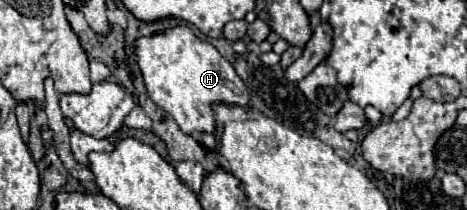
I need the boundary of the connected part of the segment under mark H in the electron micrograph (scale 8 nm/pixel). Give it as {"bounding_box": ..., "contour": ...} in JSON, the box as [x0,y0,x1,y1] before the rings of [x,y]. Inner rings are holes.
{"bounding_box":[135,26,251,136],"contour":[[[177,26],[151,38],[139,38],[135,46],[137,64],[143,72],[149,98],[167,114],[171,114],[185,134],[189,136],[199,136],[203,132],[215,134],[213,104],[225,106],[237,104],[245,110],[251,110],[249,90],[237,76],[233,66],[217,52],[215,46],[199,40],[191,32],[191,28]],[[233,88],[239,88],[241,94],[237,96]]]}

